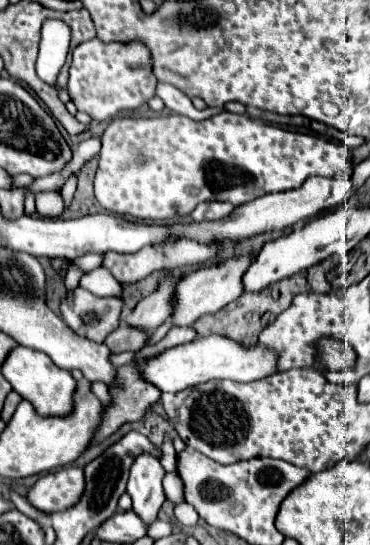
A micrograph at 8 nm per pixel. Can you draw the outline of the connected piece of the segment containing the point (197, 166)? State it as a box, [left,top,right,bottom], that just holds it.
[95,112,353,220]

